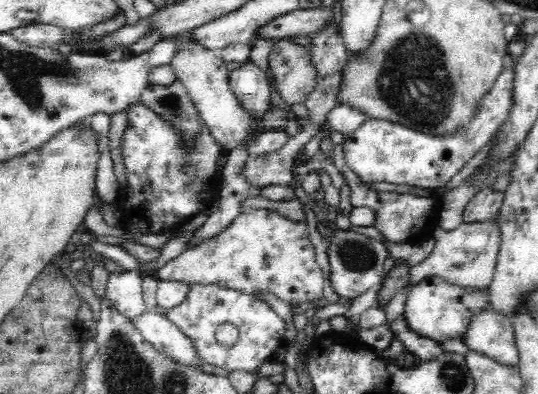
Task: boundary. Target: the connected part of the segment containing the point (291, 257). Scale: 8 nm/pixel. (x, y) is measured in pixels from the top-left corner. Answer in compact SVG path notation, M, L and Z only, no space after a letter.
M244 210L240 212L233 220L231 220L231 224L225 228L225 230L221 230L219 234L215 234L213 238L205 238L205 240L199 242L199 244L193 244L193 246L188 246L188 248L182 252L176 258L172 258L167 261L162 267L152 272L159 281L177 281L184 282L187 284L200 284L200 285L219 285L223 288L230 289L238 289L243 293L247 293L247 295L255 297L256 300L264 300L264 296L269 293L269 295L273 295L277 297L278 300L281 300L285 304L289 306L295 306L300 304L301 302L308 303L317 303L322 300L323 296L323 271L315 261L315 251L313 248L313 244L311 243L311 239L309 239L309 231L307 229L306 221L291 221L287 219L287 217L281 215L278 211L274 210Z

